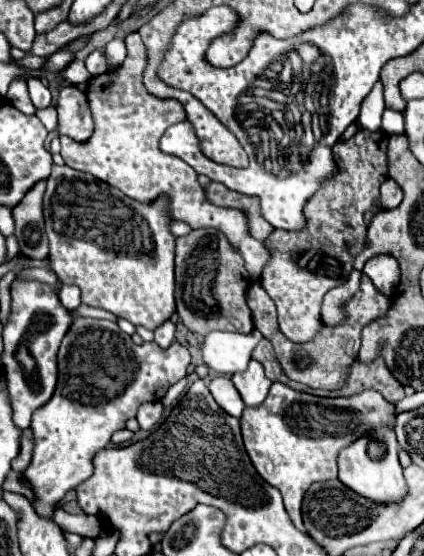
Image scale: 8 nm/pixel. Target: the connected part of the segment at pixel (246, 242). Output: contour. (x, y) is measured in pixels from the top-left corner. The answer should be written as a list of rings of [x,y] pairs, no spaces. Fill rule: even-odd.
[[[137,32],[127,36],[127,58],[125,62],[111,72],[99,74],[87,82],[87,100],[91,106],[95,132],[87,144],[71,142],[71,138],[61,136],[61,156],[67,166],[79,172],[87,172],[107,184],[113,184],[117,190],[127,194],[127,198],[139,202],[155,202],[157,196],[165,194],[171,202],[167,212],[173,220],[183,220],[191,228],[207,228],[213,226],[221,230],[235,248],[243,254],[245,268],[255,282],[269,260],[269,252],[263,242],[251,238],[247,218],[241,210],[219,208],[209,204],[203,188],[197,182],[195,170],[187,166],[183,160],[163,154],[159,150],[159,140],[169,126],[185,120],[183,106],[177,100],[159,100],[147,94],[141,78],[147,62],[145,46]],[[97,90],[105,90],[105,96]]]

